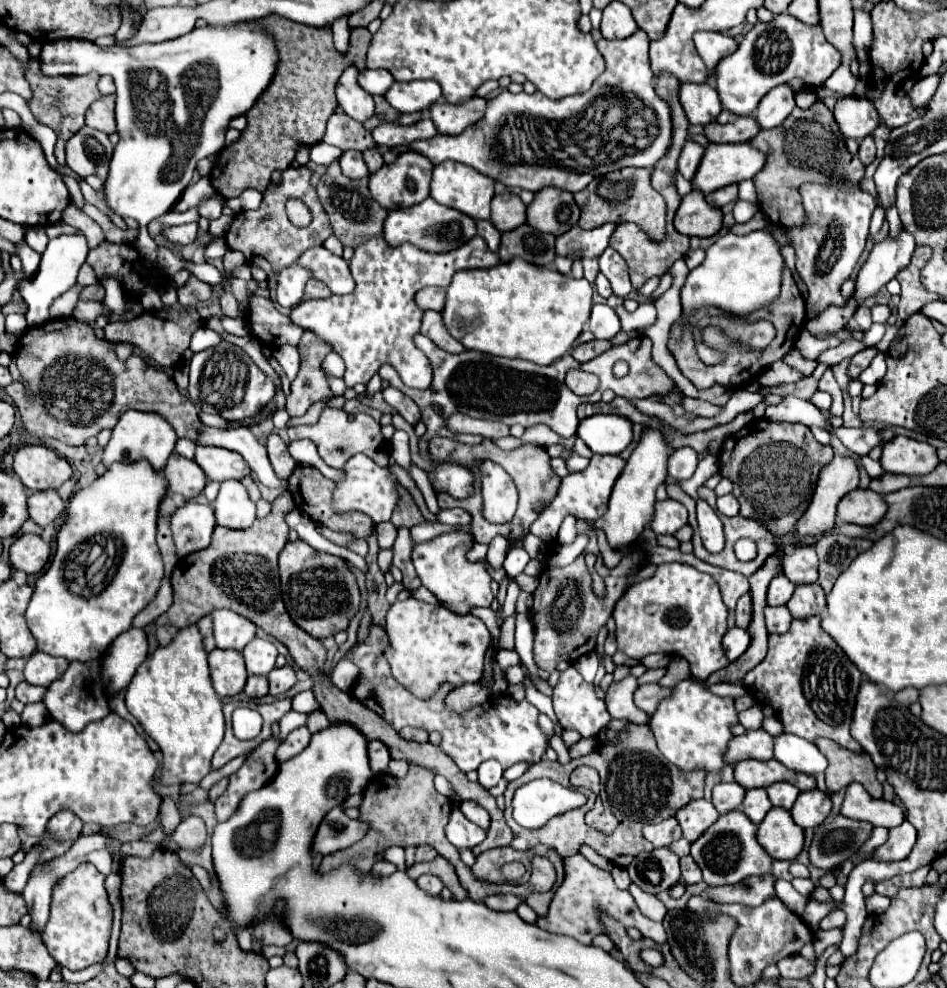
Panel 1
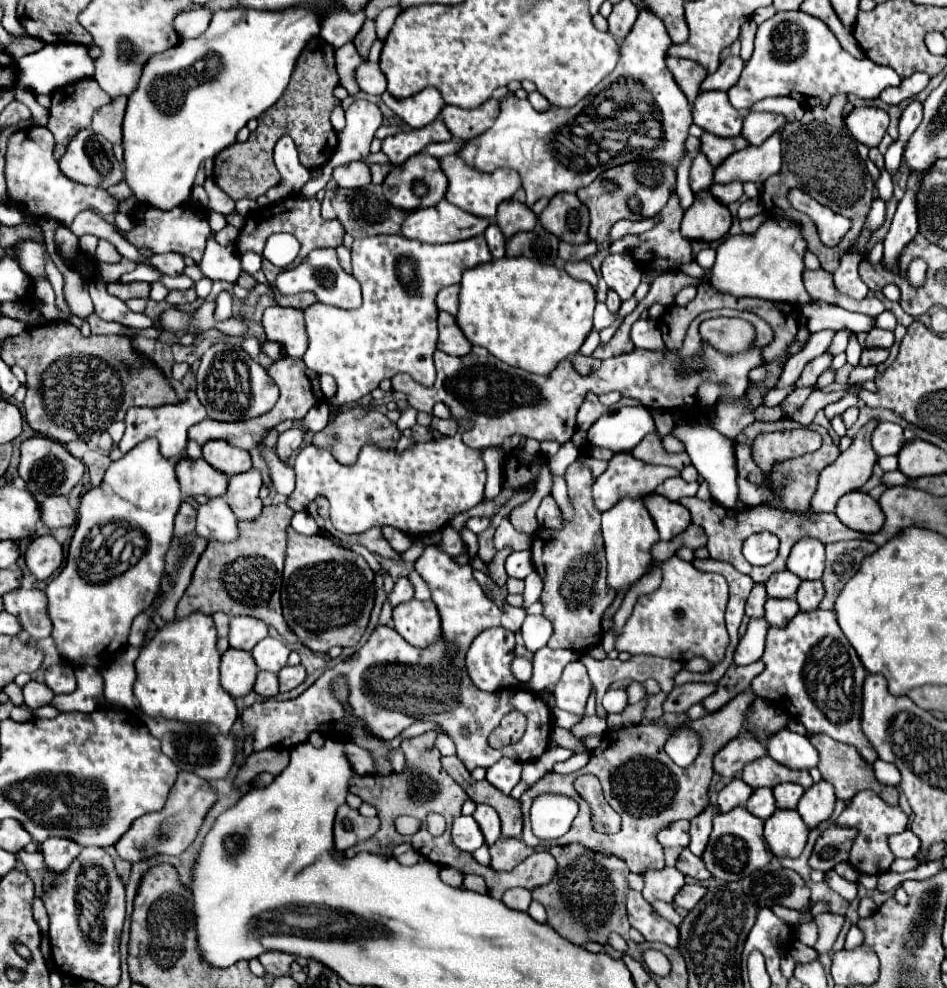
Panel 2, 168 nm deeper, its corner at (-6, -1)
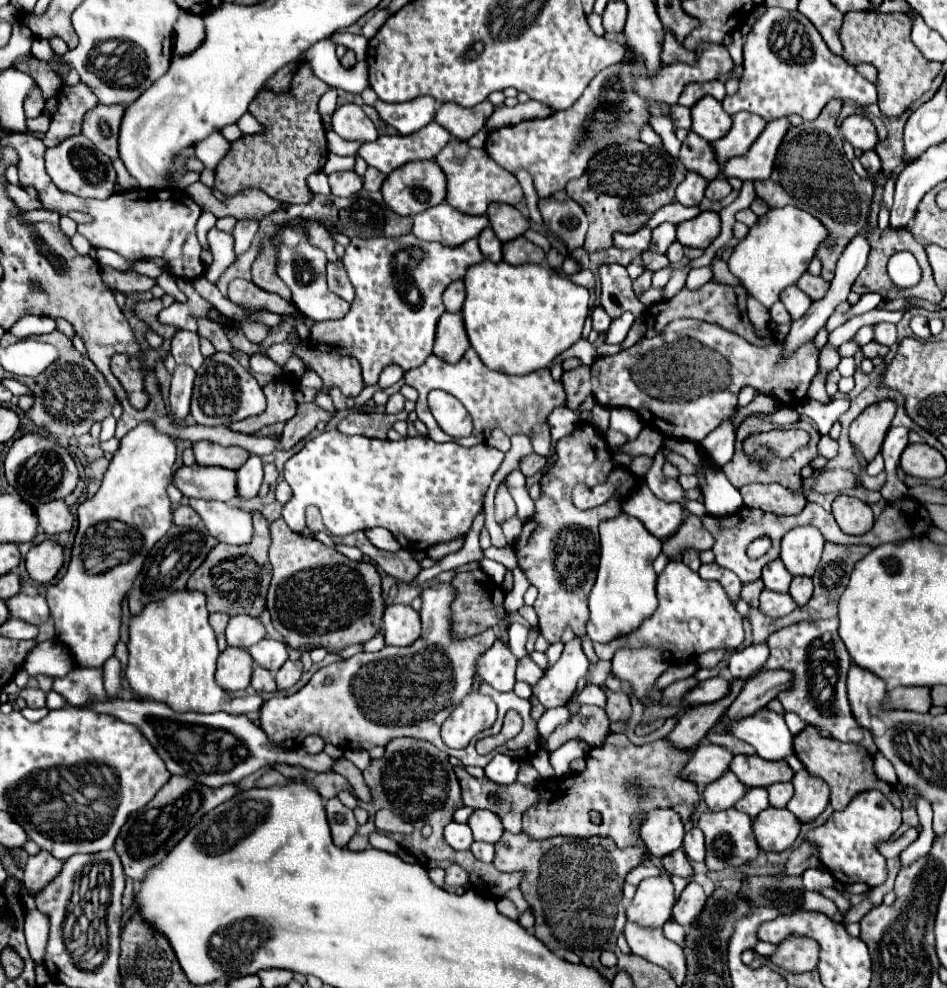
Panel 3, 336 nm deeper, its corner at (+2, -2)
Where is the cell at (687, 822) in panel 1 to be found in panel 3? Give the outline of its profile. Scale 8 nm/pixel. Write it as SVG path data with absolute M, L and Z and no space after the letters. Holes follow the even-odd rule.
M698 827L690 829L686 835L684 835L684 849L686 849L686 855L692 859L692 861L704 861L706 859L706 849L704 849L704 835Z

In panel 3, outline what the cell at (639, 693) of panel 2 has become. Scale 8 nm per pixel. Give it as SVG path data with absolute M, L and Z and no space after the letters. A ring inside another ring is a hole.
M602 687L602 691L606 693L606 707L604 711L608 713L610 721L618 721L618 723L626 723L632 717L632 707L630 707L630 699L624 691L610 691L606 687Z

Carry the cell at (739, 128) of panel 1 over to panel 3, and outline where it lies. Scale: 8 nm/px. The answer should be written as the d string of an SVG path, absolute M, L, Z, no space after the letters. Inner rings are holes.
M692 131L680 147L680 161L688 171L702 175L706 181L712 181L720 175L720 167L712 155L712 145Z

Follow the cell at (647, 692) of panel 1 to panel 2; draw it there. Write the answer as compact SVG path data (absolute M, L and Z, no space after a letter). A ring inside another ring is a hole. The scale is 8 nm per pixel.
M688 682L682 686L674 686L672 692L664 700L664 712L688 712L692 704L702 702L708 694L716 690L716 684L706 684L706 682Z

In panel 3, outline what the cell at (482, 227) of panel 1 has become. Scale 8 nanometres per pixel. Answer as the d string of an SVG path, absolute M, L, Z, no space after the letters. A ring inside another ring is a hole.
M486 227L480 237L478 237L478 243L480 243L480 251L486 259L490 261L502 261L502 243L496 239L494 231L490 227Z

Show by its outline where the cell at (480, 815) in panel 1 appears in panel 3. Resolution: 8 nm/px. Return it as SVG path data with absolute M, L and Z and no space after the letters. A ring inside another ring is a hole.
M486 809L474 811L468 819L468 825L474 833L474 839L484 841L484 843L498 843L504 833L500 817L496 817L496 813L486 811Z

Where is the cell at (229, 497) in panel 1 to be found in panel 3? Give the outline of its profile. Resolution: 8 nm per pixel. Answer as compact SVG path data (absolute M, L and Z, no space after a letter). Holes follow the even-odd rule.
M250 455L250 459L236 471L238 473L238 487L240 499L250 499L258 495L258 489L262 485L262 459L258 455Z

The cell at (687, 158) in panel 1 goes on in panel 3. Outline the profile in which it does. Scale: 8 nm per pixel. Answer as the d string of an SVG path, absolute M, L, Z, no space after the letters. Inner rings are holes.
M686 175L684 183L680 183L680 187L676 189L676 201L686 207L698 205L704 199L706 185L708 181L700 179L700 175Z

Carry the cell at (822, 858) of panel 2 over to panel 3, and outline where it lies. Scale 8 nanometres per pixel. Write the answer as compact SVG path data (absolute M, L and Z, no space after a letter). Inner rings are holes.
M802 843L800 847L796 847L786 865L784 865L784 873L786 875L802 875L806 869L810 867L818 867L818 859L816 859L816 849L810 843Z

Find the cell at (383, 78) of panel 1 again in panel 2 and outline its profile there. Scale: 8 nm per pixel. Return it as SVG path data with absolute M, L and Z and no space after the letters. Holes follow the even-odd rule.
M364 62L358 66L356 70L356 80L362 92L366 94L384 94L386 92L386 78L382 74L382 70L378 68L378 64L370 64Z

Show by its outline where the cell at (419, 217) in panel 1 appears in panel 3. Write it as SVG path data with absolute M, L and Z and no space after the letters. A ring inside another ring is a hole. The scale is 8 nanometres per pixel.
M448 203L430 207L414 217L412 233L424 241L438 241L448 247L456 247L474 239L488 227L488 217L474 217L456 211Z

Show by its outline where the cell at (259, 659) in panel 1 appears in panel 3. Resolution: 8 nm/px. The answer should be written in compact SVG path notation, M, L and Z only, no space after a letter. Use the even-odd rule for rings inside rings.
M262 639L262 641L258 641L256 645L252 645L250 649L250 655L252 655L252 659L258 663L258 665L262 665L262 667L266 667L268 671L278 671L280 667L282 667L282 663L286 663L286 659L288 659L288 649L286 649L286 645L282 643L282 641L276 641L276 639Z

